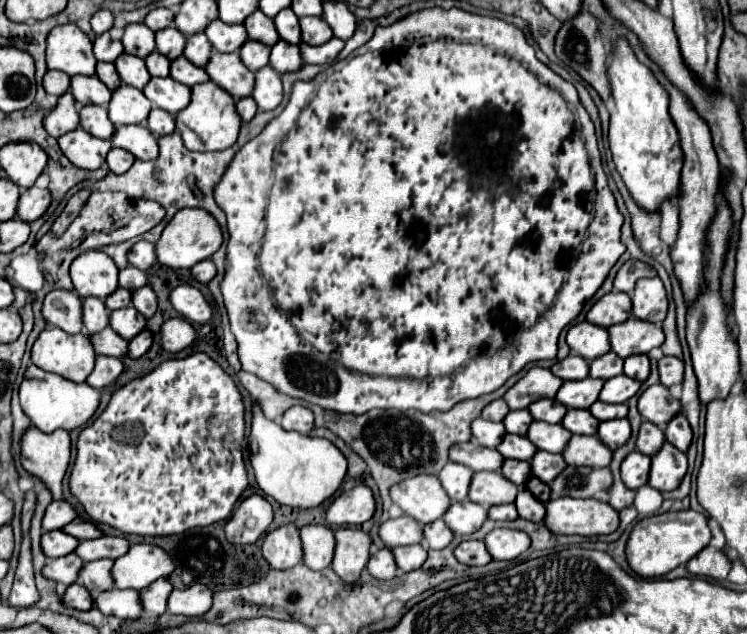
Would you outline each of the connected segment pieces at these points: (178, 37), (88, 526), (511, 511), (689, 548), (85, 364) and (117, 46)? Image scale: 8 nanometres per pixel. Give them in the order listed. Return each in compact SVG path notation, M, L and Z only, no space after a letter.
M174 26L156 32L156 50L166 58L176 60L178 56L184 54L184 46L186 46L186 36L182 36Z
M76 518L74 522L70 522L68 526L62 528L64 532L76 536L78 540L90 540L90 538L98 538L104 536L102 530L92 522L92 520L84 520L84 518Z
M500 504L500 506L492 506L488 516L492 520L516 520L518 512L516 512L516 504Z
M682 510L682 512L664 512L654 514L652 518L638 520L638 524L632 528L632 534L628 538L626 556L630 566L644 578L664 576L670 570L678 568L680 564L686 564L690 558L694 558L702 548L708 546L712 538L712 532L708 528L708 518L694 510Z
M48 326L32 346L32 362L70 382L84 382L96 362L96 352L88 334L66 334Z
M108 32L98 36L94 40L94 56L100 62L116 62L116 58L124 52L124 46L120 40L112 40Z

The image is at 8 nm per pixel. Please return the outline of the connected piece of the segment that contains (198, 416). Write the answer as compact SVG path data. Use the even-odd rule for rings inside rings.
M198 352L198 354L190 354L186 358L180 358L180 360L166 360L156 370L152 370L150 374L146 374L142 378L136 378L136 380L128 382L126 386L122 386L120 390L116 390L110 404L108 404L108 408L98 416L98 420L94 424L86 426L80 432L78 444L76 444L78 454L76 454L74 470L72 470L72 476L70 476L70 490L78 498L78 502L84 506L86 514L94 522L114 526L124 534L166 536L166 534L182 534L182 532L186 532L190 528L198 528L198 526L200 528L210 526L210 524L220 522L220 520L230 516L236 500L240 498L240 494L248 486L246 466L244 466L242 450L240 450L240 444L244 440L244 430L246 430L246 422L244 422L242 394L240 394L236 382L210 356Z

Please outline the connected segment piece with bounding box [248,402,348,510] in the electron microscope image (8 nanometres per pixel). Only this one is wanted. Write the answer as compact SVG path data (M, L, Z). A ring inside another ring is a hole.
M256 402L248 446L250 464L254 468L260 490L272 496L278 504L298 510L310 510L324 504L340 488L348 470L346 456L330 440L304 436L298 432L286 432L280 424L266 420Z

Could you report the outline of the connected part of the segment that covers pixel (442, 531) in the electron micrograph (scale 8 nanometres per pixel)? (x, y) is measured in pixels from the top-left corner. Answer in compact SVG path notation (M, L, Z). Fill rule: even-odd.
M436 520L436 522L424 526L424 542L434 550L446 548L452 542L452 538L454 538L454 534L452 534L452 530L448 530L444 520Z

